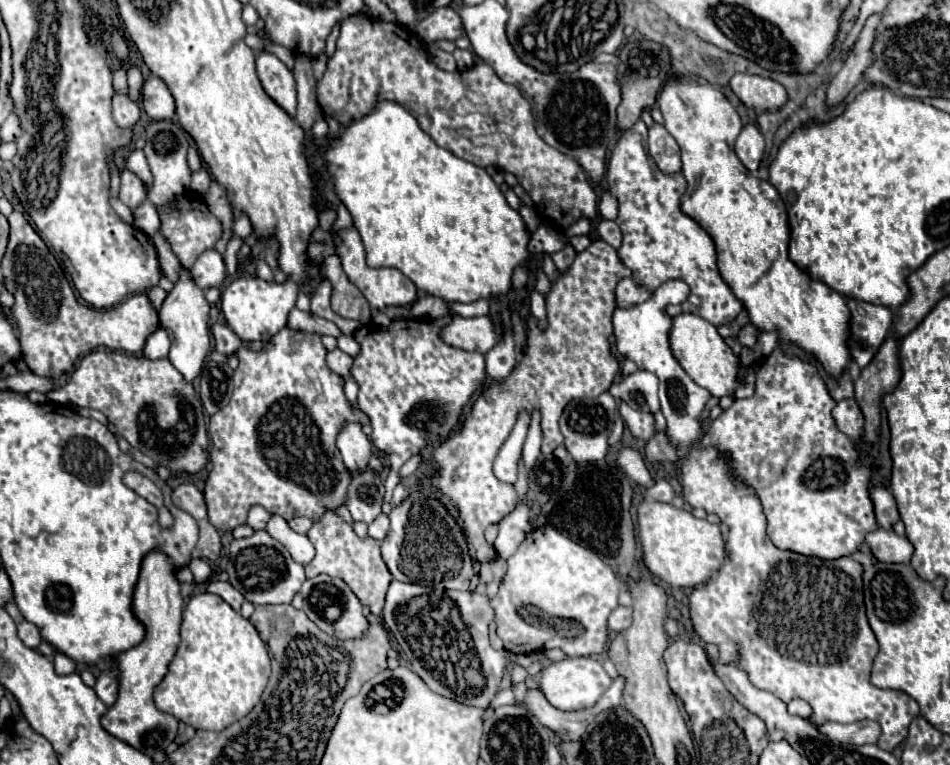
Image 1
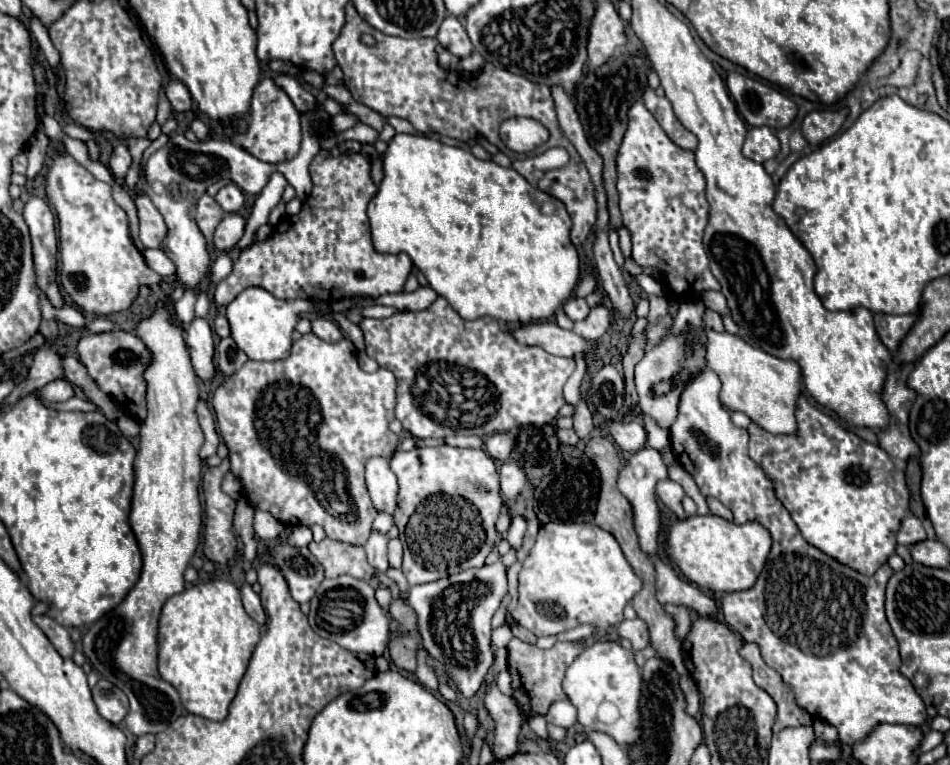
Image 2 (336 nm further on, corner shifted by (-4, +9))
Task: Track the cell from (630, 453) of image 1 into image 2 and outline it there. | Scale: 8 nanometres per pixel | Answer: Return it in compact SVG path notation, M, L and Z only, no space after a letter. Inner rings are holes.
M661 481L657 485L657 497L667 505L669 511L673 511L679 519L685 519L685 511L683 511L683 505L681 505L681 499L685 497L685 491L679 483L675 481Z

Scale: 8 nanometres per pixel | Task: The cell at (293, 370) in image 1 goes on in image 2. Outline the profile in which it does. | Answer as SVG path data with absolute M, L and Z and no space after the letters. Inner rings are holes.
M305 333L299 341L293 343L291 355L283 361L273 361L273 363L247 361L237 373L227 377L225 383L215 391L213 409L217 415L217 425L219 425L221 437L229 449L231 471L241 481L243 493L249 499L249 503L255 509L269 511L275 519L279 519L285 525L303 525L303 527L321 525L325 529L327 537L333 541L341 541L347 545L365 545L369 535L371 535L371 525L375 519L375 507L371 503L371 497L369 497L367 487L365 487L365 477L363 477L365 475L365 463L369 461L369 457L375 457L375 455L389 459L399 445L399 437L389 429L389 423L395 419L395 403L397 403L395 387L397 387L397 383L395 383L395 375L391 371L377 369L375 373L367 373L359 367L355 347L347 337L343 337L337 343L327 343L327 341L319 339L315 333Z

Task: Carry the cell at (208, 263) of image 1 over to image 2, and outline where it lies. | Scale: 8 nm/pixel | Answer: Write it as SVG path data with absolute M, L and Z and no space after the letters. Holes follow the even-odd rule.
M225 213L215 231L215 247L221 251L231 251L233 245L243 237L245 219L239 213Z

